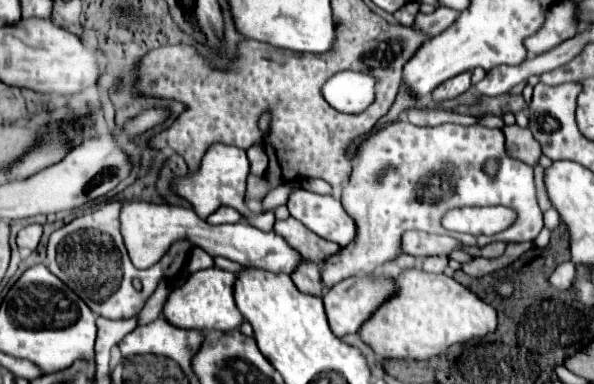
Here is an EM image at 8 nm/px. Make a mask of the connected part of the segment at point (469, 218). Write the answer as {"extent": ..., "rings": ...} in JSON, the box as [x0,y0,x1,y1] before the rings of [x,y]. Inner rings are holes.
{"extent":[442,206,516,234],"rings":[[[486,206],[486,208],[454,208],[442,218],[442,226],[450,232],[466,234],[496,234],[514,224],[516,212],[506,206]]]}

